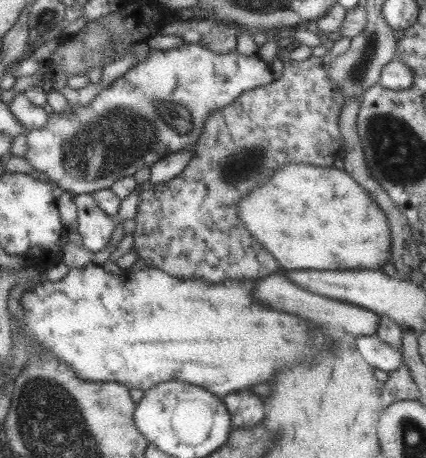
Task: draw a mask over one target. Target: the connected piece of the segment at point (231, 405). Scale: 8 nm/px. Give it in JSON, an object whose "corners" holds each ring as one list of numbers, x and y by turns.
{"corners":[[251,389,231,392,222,398,231,416,232,428,250,428,258,425,265,417,263,397]]}

